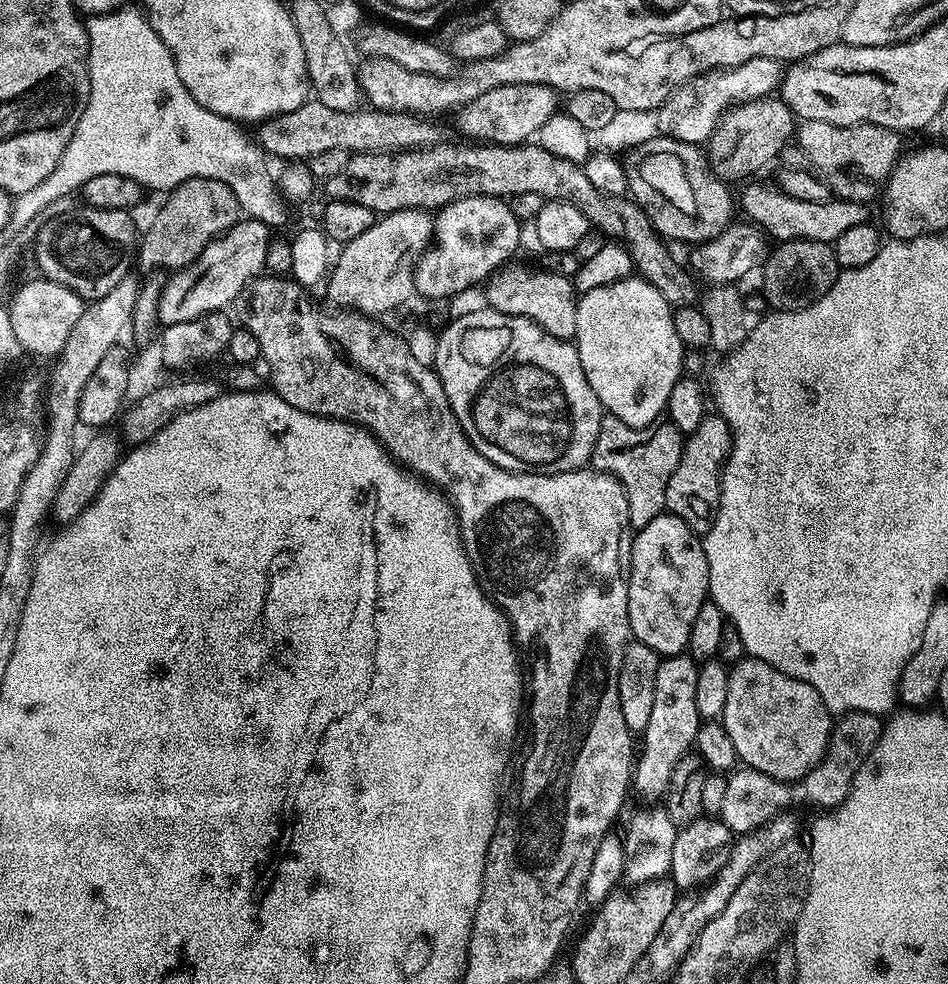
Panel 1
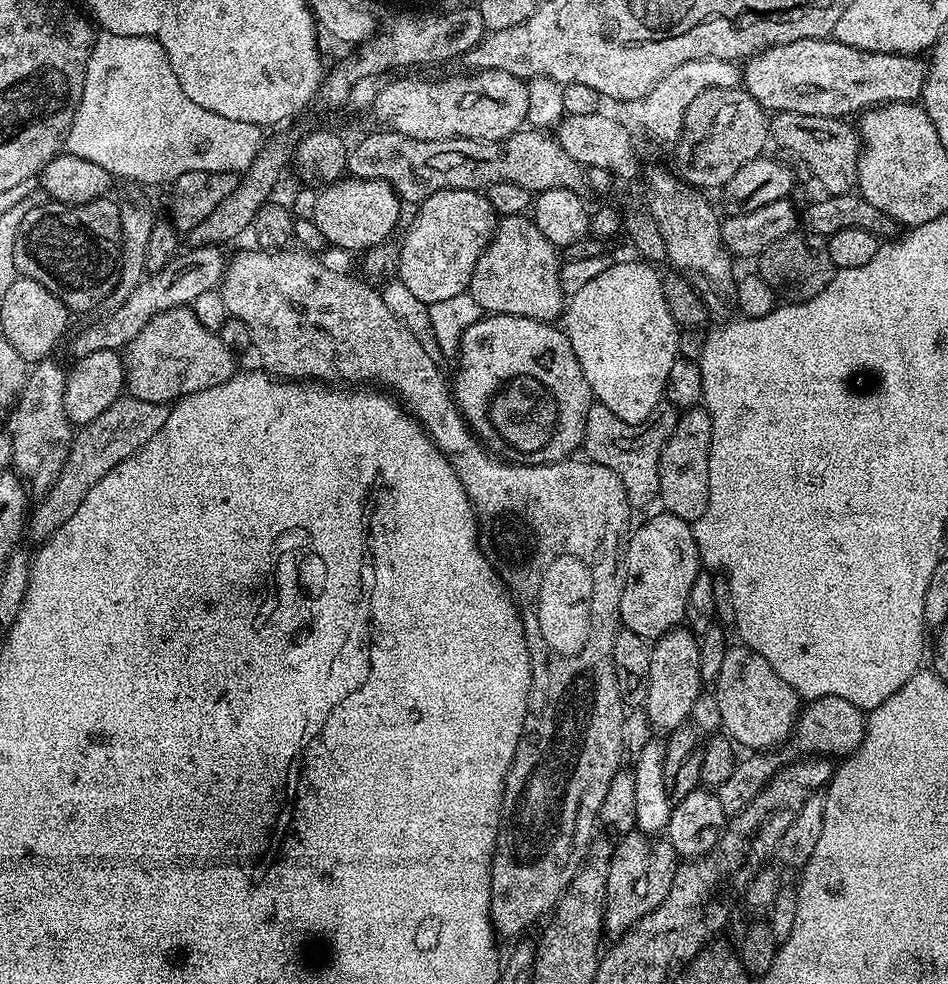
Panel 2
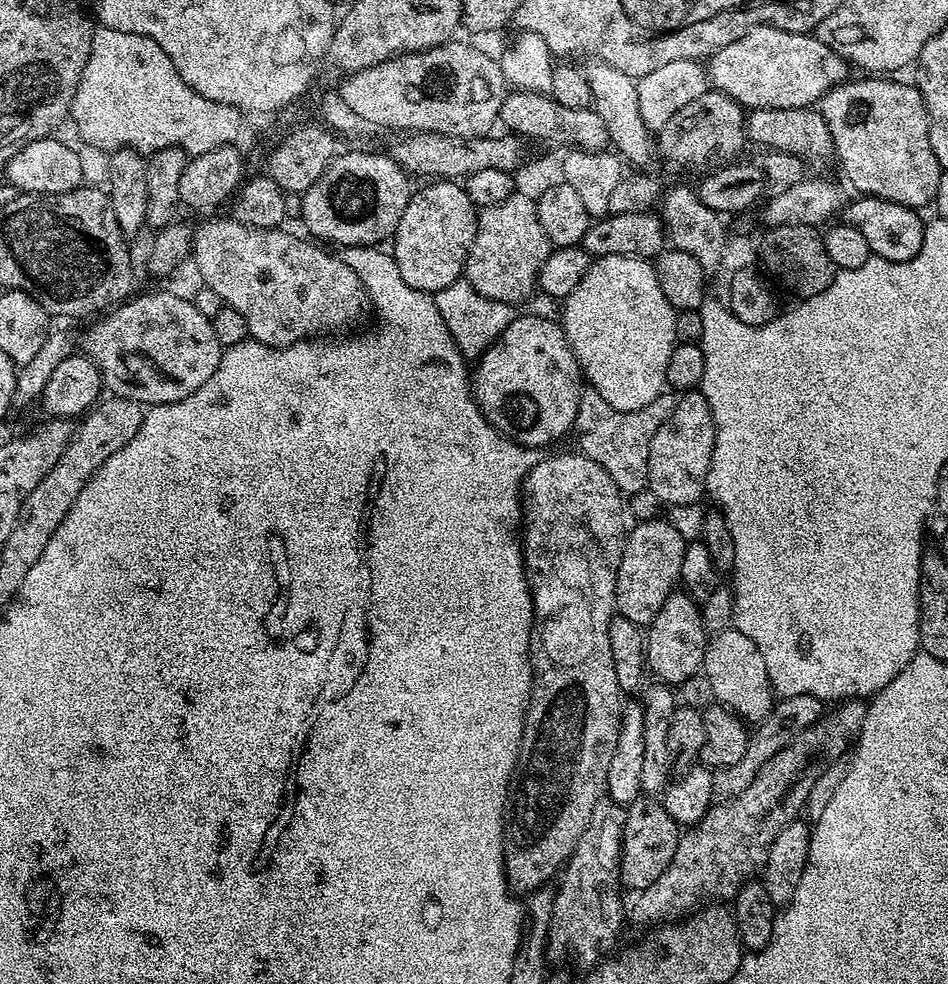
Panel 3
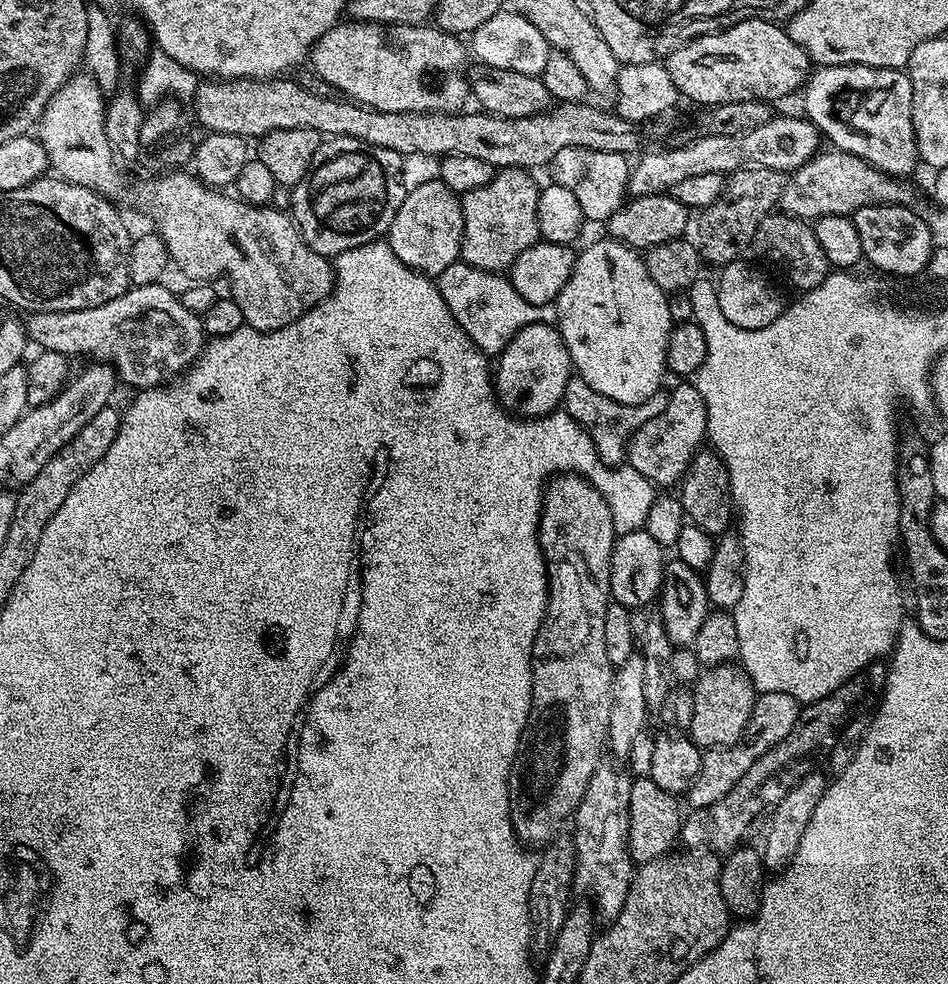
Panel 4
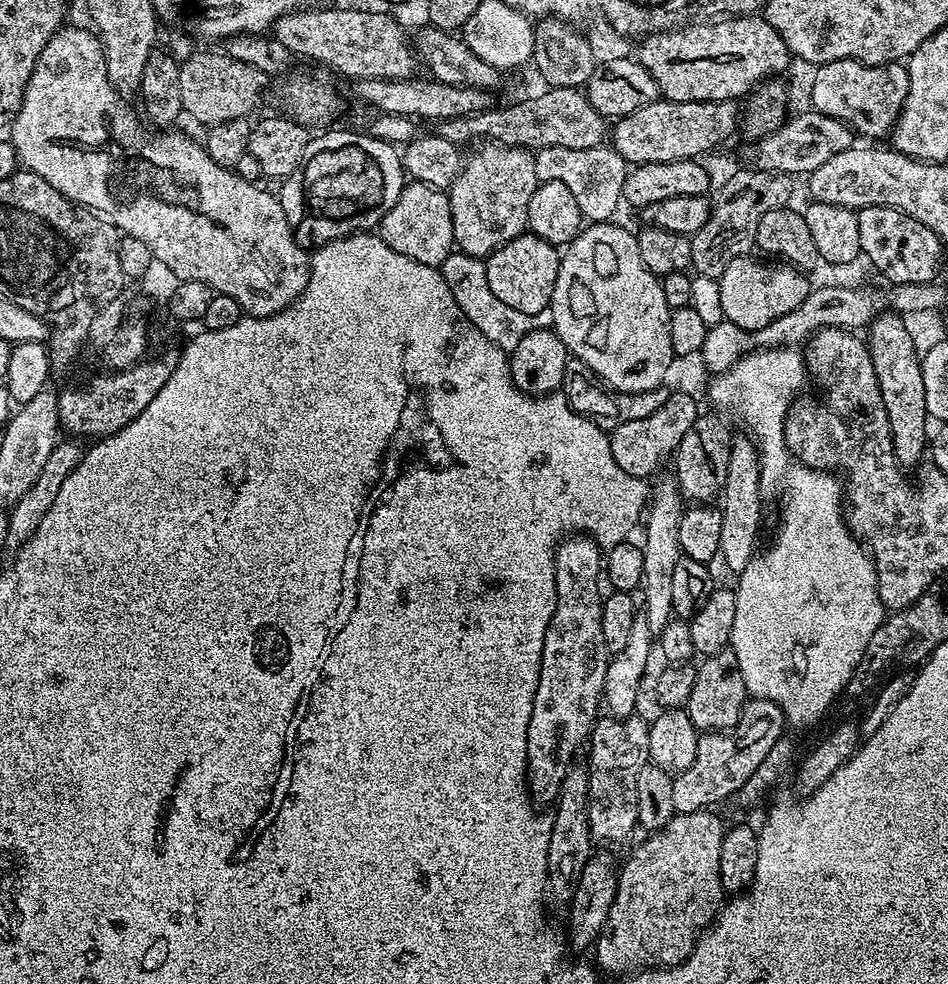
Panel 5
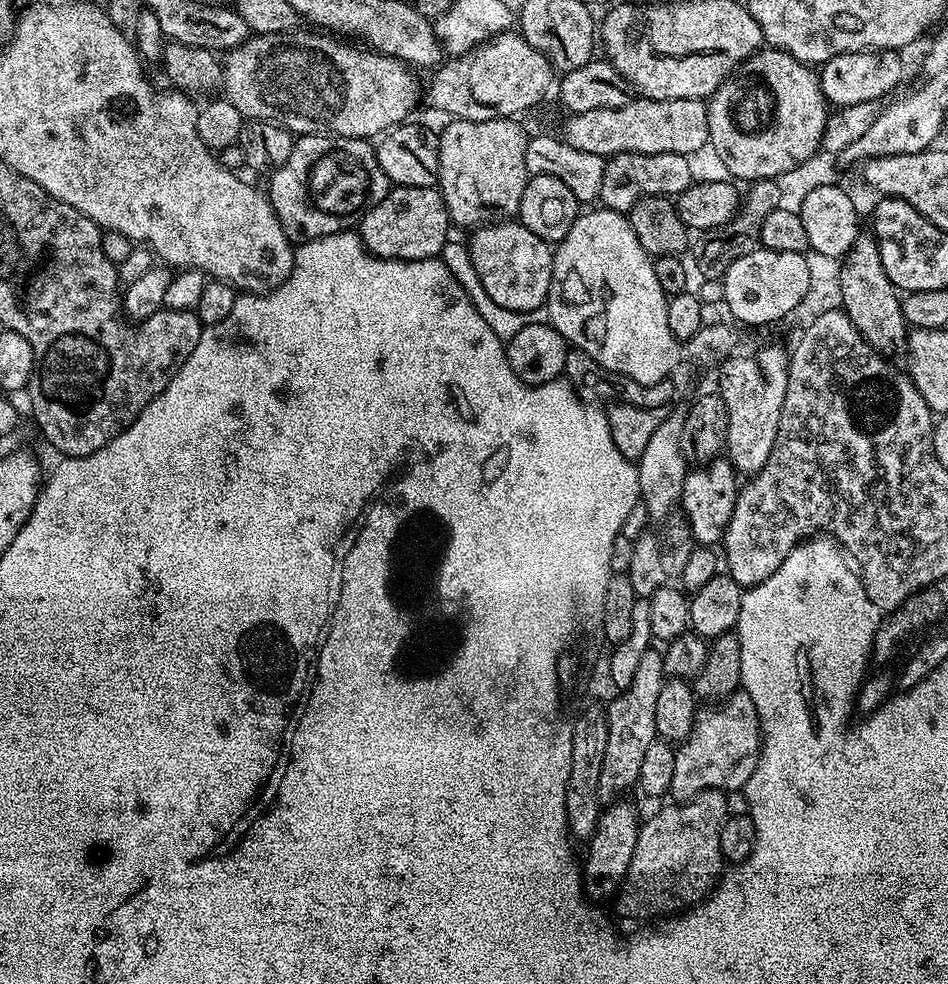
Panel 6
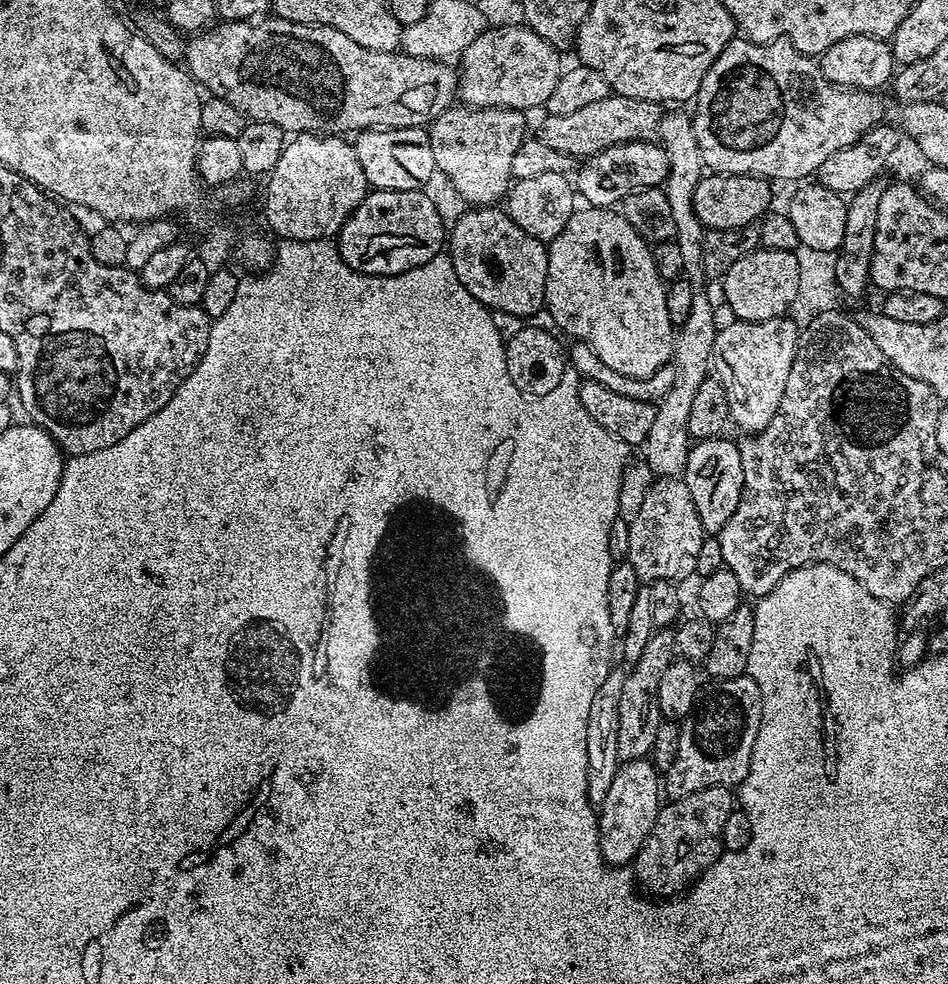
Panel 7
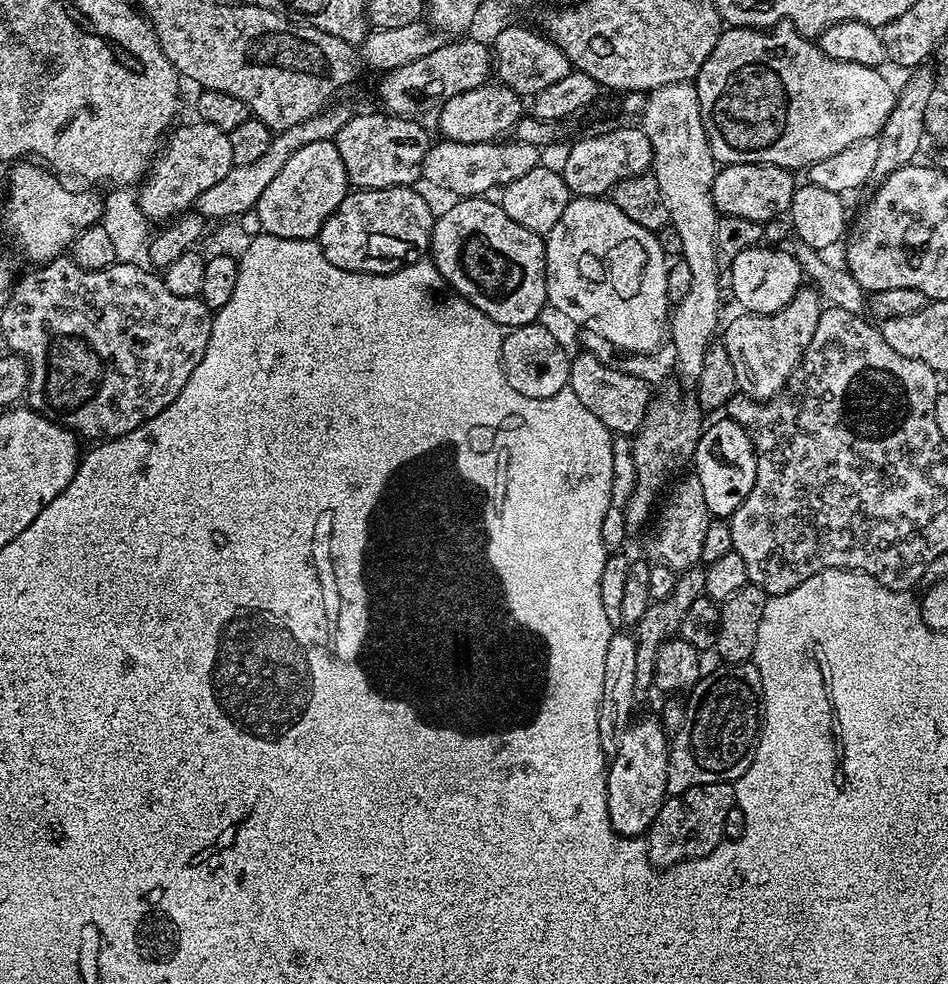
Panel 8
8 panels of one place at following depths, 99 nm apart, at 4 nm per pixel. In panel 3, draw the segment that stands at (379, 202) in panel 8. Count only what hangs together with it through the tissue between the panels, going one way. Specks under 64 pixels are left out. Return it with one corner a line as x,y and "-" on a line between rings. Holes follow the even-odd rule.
437,179
425,184
428,185
421,192
413,191
406,210
402,210
396,235
390,240
390,251
406,286
435,294
463,277
464,263
476,233
478,205
470,198
467,187
459,183

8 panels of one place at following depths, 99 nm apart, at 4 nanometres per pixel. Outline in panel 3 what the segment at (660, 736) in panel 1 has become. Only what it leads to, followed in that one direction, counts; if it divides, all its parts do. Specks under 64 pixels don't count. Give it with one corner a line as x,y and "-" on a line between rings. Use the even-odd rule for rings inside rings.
684,590
669,592
666,602
654,614
651,624
646,628
646,664
656,675
657,681
669,686
678,686
686,678
697,675
704,667
704,651
710,633
704,626
700,613
701,605

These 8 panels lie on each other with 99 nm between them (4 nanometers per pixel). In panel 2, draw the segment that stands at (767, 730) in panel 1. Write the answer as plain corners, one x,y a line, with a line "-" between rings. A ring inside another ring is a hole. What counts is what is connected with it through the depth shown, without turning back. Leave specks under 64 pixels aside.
743,646
729,647
726,659
722,662
722,671
714,685
714,695
718,702
718,711
722,714
723,731
741,749
772,750
768,748
778,747
788,735
793,735
802,711
802,697
789,684
782,682
778,674
774,674
774,666
770,666
770,662
766,662
766,658
762,658
762,654
758,654
753,648

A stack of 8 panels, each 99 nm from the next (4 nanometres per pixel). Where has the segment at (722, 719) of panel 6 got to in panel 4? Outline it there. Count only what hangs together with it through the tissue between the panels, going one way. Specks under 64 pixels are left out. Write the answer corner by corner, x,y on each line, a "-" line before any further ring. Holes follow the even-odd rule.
785,692
759,693
752,717
740,741
731,744
728,748
709,748
701,755
700,769
692,779
692,785
688,787
686,793
687,807
694,809
710,806
714,802
718,802
718,798
726,798
726,794
730,794
730,790
734,790
738,778
742,778
742,774
746,774
746,770
750,770
750,766
754,766
754,762
758,758
762,758
762,754
766,754
766,750
770,750
788,733
793,718
800,715
800,709
801,705
793,696

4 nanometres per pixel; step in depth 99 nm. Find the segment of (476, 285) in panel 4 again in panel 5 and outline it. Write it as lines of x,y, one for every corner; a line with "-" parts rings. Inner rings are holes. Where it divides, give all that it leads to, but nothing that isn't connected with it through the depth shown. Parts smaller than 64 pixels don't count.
454,250
438,266
454,300
458,303
459,309
466,315
468,321
481,330
484,338
499,348
502,352
511,352
518,346
518,342
525,337
525,334
535,329
549,328
553,322
553,310
546,307
536,314
524,314
512,306
507,306
500,298
494,297
490,290
490,284
486,279
485,261
479,257
466,255
459,250

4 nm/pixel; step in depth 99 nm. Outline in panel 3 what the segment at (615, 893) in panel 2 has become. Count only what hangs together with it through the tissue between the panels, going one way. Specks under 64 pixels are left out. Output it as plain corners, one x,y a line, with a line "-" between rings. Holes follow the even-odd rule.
644,794
633,800
624,813
624,837
620,847
621,885
625,889
642,890
654,883
670,866
681,835
681,825
670,818
659,799

